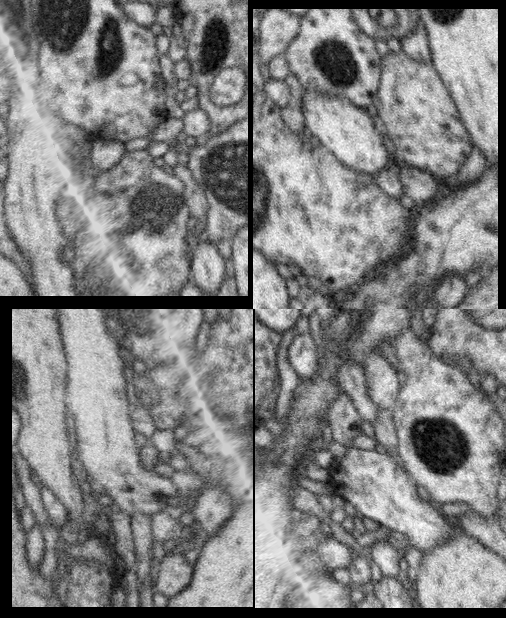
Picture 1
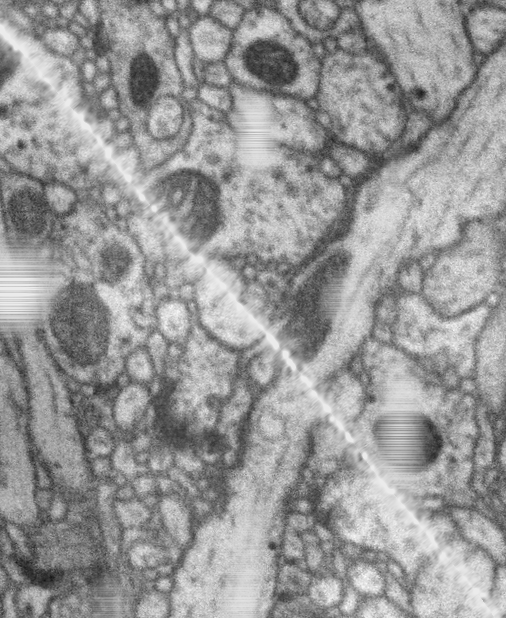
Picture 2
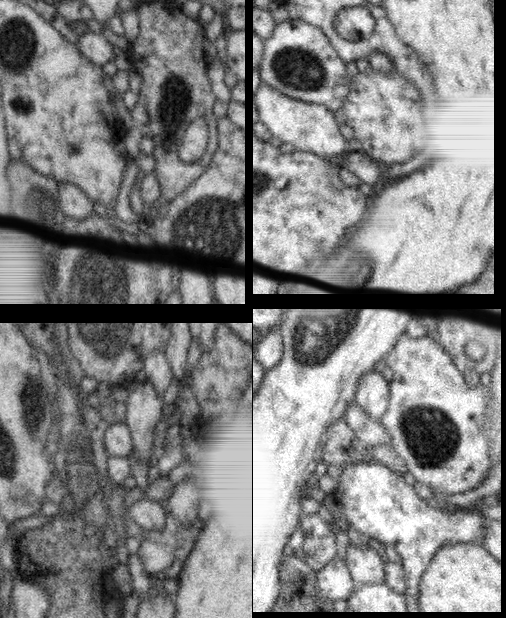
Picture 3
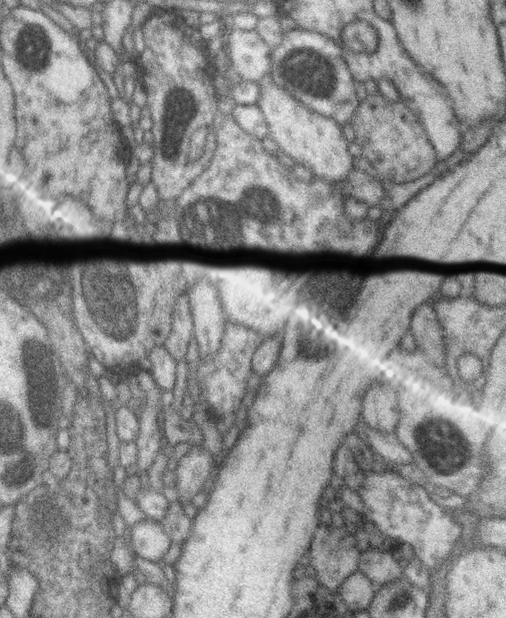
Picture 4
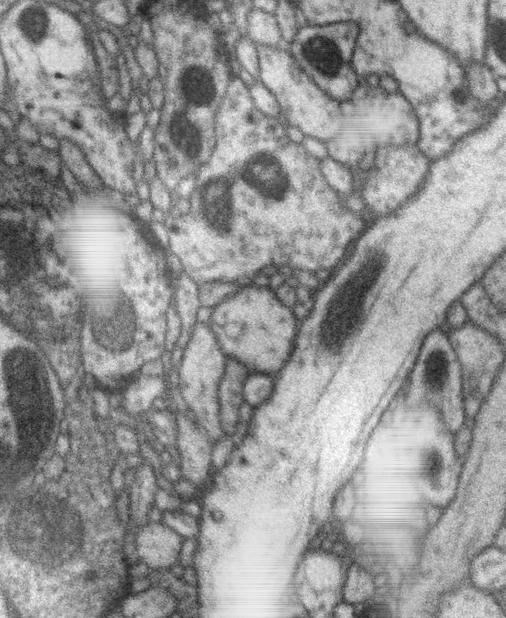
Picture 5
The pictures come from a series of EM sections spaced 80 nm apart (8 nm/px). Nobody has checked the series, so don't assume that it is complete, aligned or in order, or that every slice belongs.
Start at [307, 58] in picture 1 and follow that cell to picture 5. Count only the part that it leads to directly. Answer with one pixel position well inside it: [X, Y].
[327, 54]

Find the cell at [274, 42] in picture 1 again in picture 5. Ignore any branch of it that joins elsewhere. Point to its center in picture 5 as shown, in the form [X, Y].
[262, 28]

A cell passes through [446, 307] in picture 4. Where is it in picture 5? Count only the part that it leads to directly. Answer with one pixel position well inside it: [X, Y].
[480, 356]

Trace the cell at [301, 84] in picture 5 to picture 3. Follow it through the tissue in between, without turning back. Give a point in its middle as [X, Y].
[310, 127]

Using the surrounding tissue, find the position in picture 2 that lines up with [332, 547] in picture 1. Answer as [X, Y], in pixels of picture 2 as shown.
[315, 586]

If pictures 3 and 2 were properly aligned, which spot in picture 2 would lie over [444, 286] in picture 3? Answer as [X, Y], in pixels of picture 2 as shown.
[429, 256]

